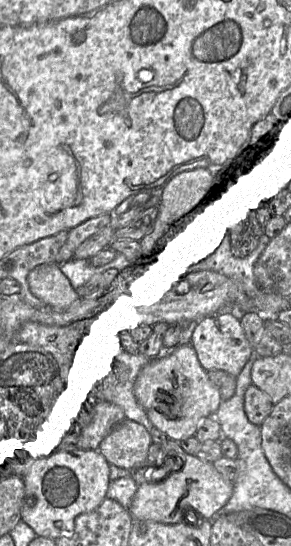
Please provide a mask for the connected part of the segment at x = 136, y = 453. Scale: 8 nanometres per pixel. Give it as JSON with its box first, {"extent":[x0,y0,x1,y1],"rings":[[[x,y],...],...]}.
{"extent":[98,419,151,470],"rings":[[[124,419],[108,432],[98,451],[109,464],[131,470],[147,460],[151,444],[150,433],[143,425]]]}

